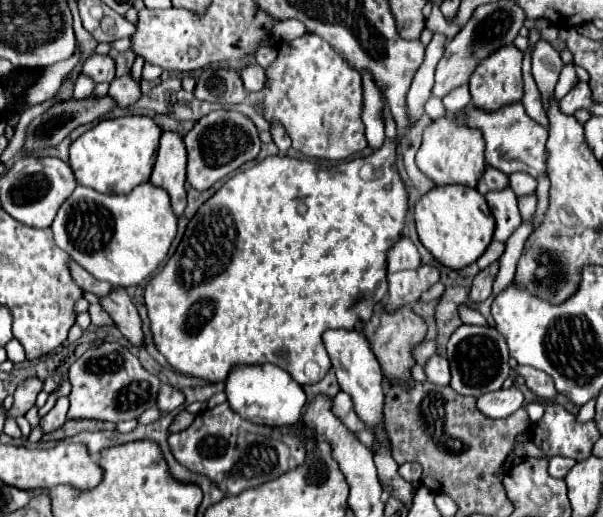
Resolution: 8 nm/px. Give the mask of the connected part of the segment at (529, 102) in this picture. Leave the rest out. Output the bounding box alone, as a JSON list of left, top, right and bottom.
[522,47,550,129]

